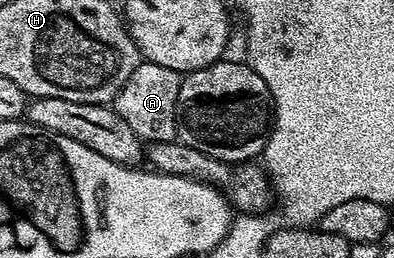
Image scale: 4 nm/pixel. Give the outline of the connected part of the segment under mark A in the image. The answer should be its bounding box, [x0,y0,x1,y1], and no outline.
[112,63,182,142]

